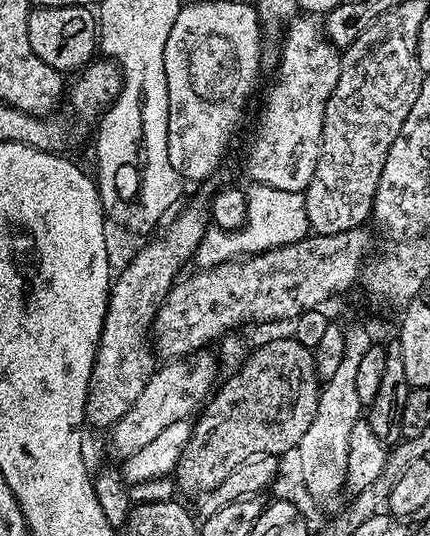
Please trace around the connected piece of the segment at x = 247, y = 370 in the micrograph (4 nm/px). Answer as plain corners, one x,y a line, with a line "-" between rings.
286,335
275,341
264,342
248,357
241,362
243,365
239,367
238,374
209,398
200,416
193,422
190,438
178,460
176,470
176,485
181,492
183,489
186,493
194,493
193,495
210,493
220,487
220,483
224,483
224,479
228,479
228,475
232,475
232,471
240,467
240,463
248,463
248,459
262,453
278,457
289,449
290,452
297,450
300,439
304,439
304,431
308,431
312,419
316,419
320,378
314,369
312,350
301,345
294,336

